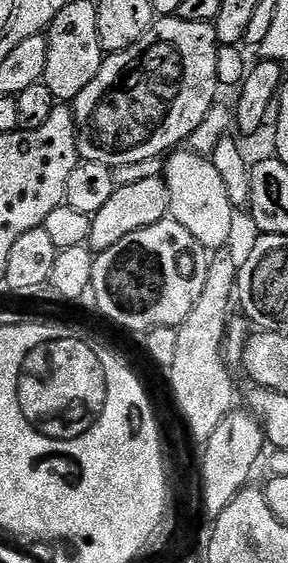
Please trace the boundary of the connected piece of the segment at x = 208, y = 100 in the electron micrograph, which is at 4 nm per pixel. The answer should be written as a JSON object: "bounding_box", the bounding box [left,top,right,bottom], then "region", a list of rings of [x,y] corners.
{"bounding_box":[72,16,220,168],"region":[[[162,16],[132,48],[103,57],[96,80],[92,80],[92,84],[88,84],[88,88],[84,88],[84,92],[80,92],[80,96],[76,96],[72,103],[79,159],[115,168],[162,158],[181,147],[216,105],[217,98],[214,97],[220,91],[217,78],[218,50],[218,37],[211,23]]]}

